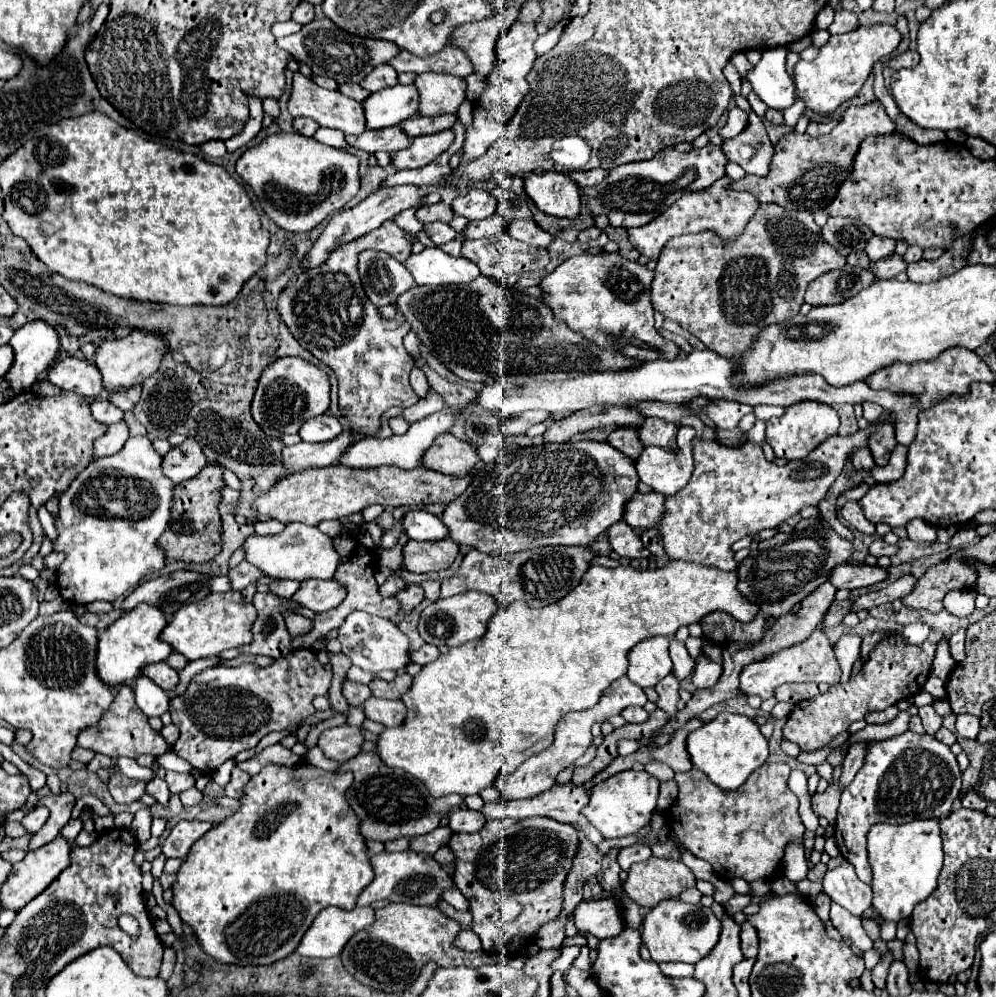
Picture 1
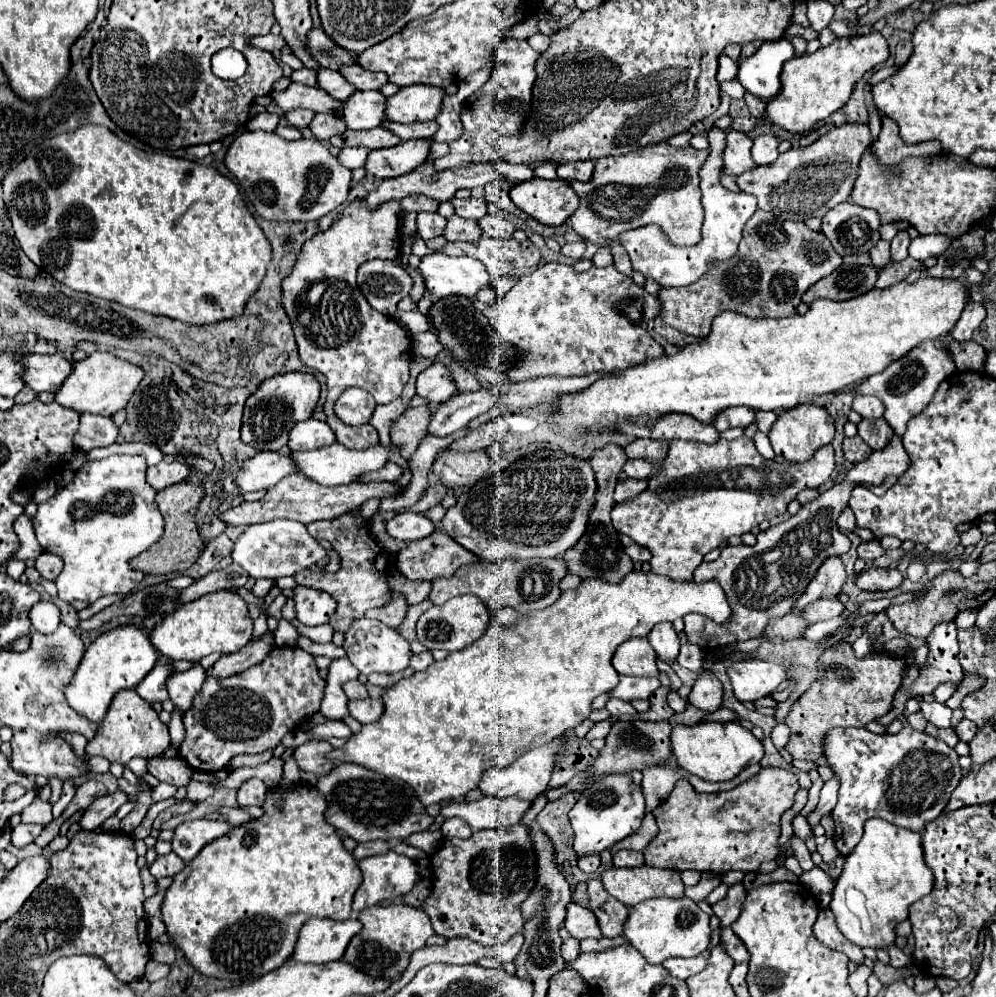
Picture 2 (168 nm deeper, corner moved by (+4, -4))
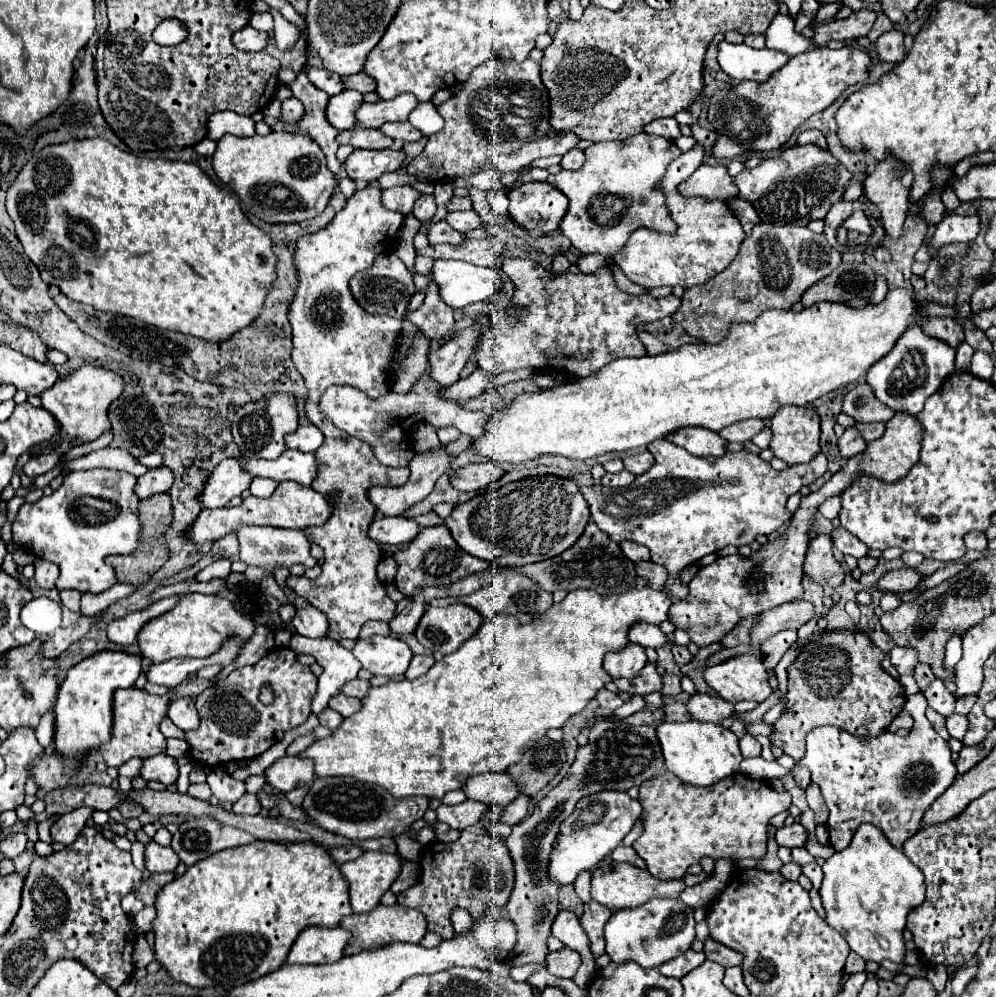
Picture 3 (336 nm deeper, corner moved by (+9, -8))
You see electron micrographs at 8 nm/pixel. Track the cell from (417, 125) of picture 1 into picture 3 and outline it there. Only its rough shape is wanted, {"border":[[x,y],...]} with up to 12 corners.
{"border":[[384,123],[380,131],[394,141],[420,141],[422,133],[404,123]]}

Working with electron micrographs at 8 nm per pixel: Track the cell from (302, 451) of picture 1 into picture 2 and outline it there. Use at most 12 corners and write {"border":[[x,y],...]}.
{"border":[[261,451],[243,461],[237,487],[269,489],[297,473],[289,455]]}

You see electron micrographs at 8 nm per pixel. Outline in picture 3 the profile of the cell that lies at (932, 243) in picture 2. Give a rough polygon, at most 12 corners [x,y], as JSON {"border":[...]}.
{"border":[[948,215],[930,237],[928,255],[952,243],[972,243],[980,217]]}

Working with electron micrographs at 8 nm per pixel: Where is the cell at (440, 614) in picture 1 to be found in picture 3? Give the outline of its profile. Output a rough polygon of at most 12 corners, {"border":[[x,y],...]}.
{"border":[[462,603],[428,607],[414,635],[448,655],[484,619]]}

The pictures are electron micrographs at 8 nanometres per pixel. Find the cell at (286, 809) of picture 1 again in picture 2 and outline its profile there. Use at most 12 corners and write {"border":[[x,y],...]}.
{"border":[[307,783],[205,845],[161,905],[205,977],[253,981],[363,875]]}

